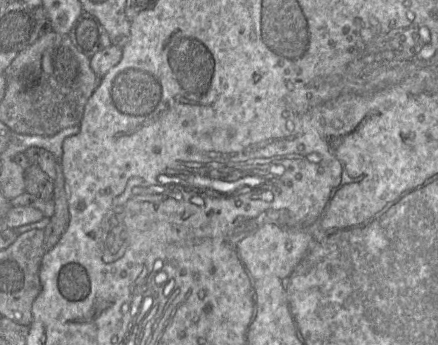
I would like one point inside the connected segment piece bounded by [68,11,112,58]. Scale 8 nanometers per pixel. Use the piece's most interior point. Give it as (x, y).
(88, 35)

